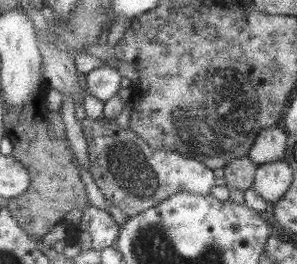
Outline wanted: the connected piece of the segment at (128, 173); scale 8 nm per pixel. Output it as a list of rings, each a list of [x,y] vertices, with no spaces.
[[[86,118],[82,122],[82,131],[88,143],[92,178],[106,199],[110,199],[113,205],[124,211],[127,217],[148,211],[180,192],[208,195],[211,193],[212,187],[214,188],[218,184],[218,179],[214,177],[214,170],[208,168],[202,160],[184,155],[176,150],[164,150],[162,147],[153,148],[145,139],[140,138],[131,127],[120,129],[116,119],[103,118],[101,121],[92,121],[92,119]]]

